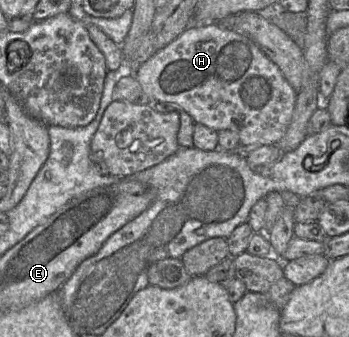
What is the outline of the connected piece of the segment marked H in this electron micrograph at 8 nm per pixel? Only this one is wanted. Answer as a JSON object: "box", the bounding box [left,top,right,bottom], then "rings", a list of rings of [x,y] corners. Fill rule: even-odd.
{"box":[134,24,297,148],"rings":[[[219,24],[190,25],[182,34],[163,49],[155,53],[146,62],[135,69],[134,76],[140,83],[143,91],[159,103],[172,103],[181,106],[195,121],[203,124],[217,132],[231,130],[238,134],[239,145],[244,148],[251,148],[262,145],[277,145],[284,136],[291,122],[297,93],[284,78],[281,71],[248,37],[238,34],[230,29],[221,27]]]}

